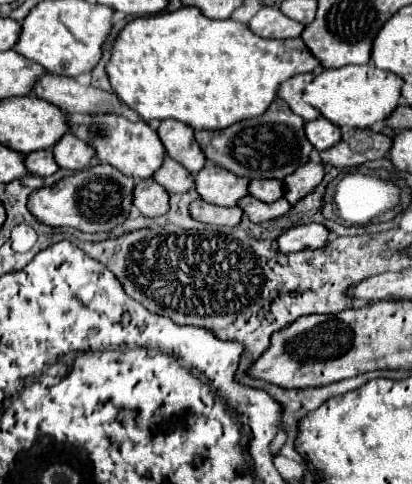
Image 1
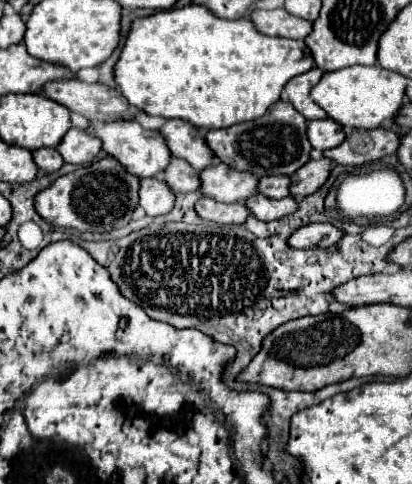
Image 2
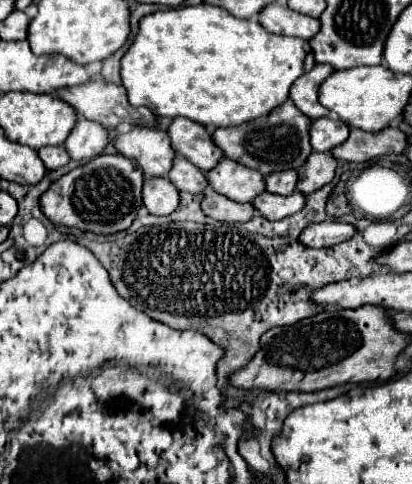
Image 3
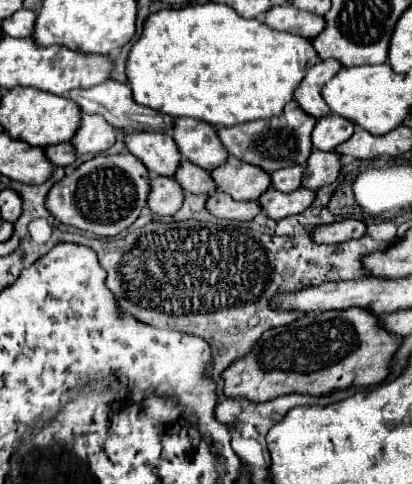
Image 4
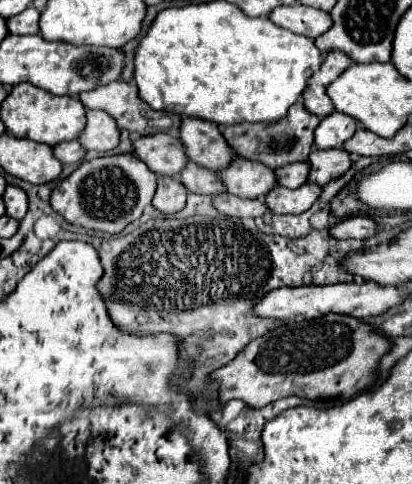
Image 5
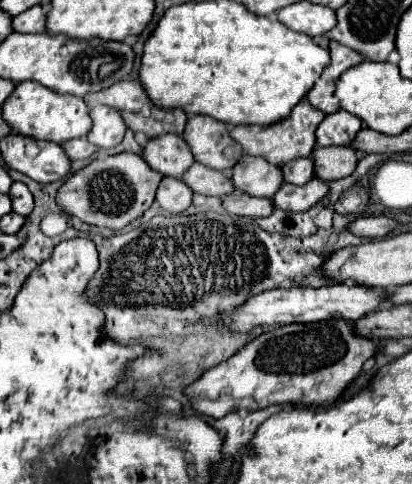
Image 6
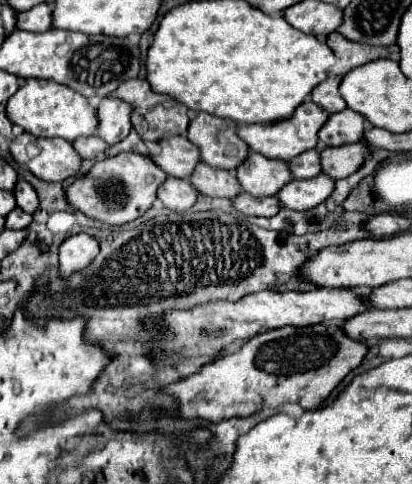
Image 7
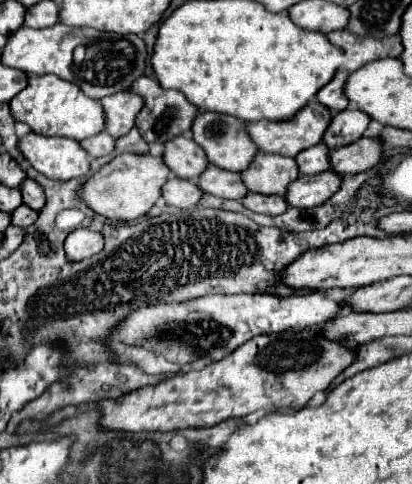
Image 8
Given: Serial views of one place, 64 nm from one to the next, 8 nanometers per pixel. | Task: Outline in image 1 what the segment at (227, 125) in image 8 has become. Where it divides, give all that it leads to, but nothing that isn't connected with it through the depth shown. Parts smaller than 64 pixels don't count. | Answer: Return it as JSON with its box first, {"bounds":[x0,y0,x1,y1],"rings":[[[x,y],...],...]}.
{"bounds":[158,120,208,174],"rings":[[[162,120],[158,128],[158,136],[166,148],[166,154],[186,166],[192,174],[200,172],[208,160],[204,160],[204,152],[200,152],[200,144],[196,144],[194,130],[188,128],[180,120]]]}

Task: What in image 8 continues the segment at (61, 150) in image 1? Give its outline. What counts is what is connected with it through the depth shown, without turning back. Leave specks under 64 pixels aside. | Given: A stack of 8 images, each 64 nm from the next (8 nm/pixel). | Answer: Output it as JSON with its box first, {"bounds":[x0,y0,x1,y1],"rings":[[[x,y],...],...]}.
{"bounds":[100,90,144,138],"rings":[[[124,90],[112,96],[106,96],[104,100],[100,100],[100,104],[104,106],[104,112],[106,112],[106,132],[112,134],[114,138],[120,138],[128,134],[130,128],[134,126],[134,120],[144,100],[140,100],[136,92]]]}

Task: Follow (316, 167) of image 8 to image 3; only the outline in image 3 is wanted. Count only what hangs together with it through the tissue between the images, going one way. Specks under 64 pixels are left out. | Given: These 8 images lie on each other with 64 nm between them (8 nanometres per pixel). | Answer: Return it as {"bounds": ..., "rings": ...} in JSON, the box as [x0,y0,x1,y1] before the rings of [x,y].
{"bounds":[266,170,298,196],"rings":[[[296,170],[276,172],[276,174],[272,174],[272,176],[266,176],[266,190],[268,190],[268,192],[274,192],[274,194],[288,196],[288,194],[294,192],[296,180],[298,180],[298,172],[296,172]]]}

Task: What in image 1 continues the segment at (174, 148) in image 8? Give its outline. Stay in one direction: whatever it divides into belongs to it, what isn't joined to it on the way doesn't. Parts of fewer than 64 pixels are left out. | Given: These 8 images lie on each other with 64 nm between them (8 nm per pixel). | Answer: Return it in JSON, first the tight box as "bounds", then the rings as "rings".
{"bounds":[68,114,166,180],"rings":[[[98,114],[98,116],[84,116],[82,124],[78,126],[72,126],[70,120],[68,124],[72,134],[76,134],[80,140],[96,148],[96,158],[100,162],[112,164],[114,168],[118,168],[126,176],[132,176],[134,180],[152,178],[156,168],[160,168],[160,164],[164,164],[166,160],[166,152],[156,130],[152,130],[146,122],[130,122],[124,116],[116,114]]]}

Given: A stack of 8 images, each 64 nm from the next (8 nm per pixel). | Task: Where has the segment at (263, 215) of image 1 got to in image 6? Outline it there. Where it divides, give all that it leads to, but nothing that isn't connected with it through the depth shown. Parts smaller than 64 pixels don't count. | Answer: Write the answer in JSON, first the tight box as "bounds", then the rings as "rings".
{"bounds":[274,178,328,212],"rings":[[[312,178],[304,186],[282,184],[282,188],[274,196],[274,206],[290,212],[304,212],[318,204],[328,194],[328,182]]]}

